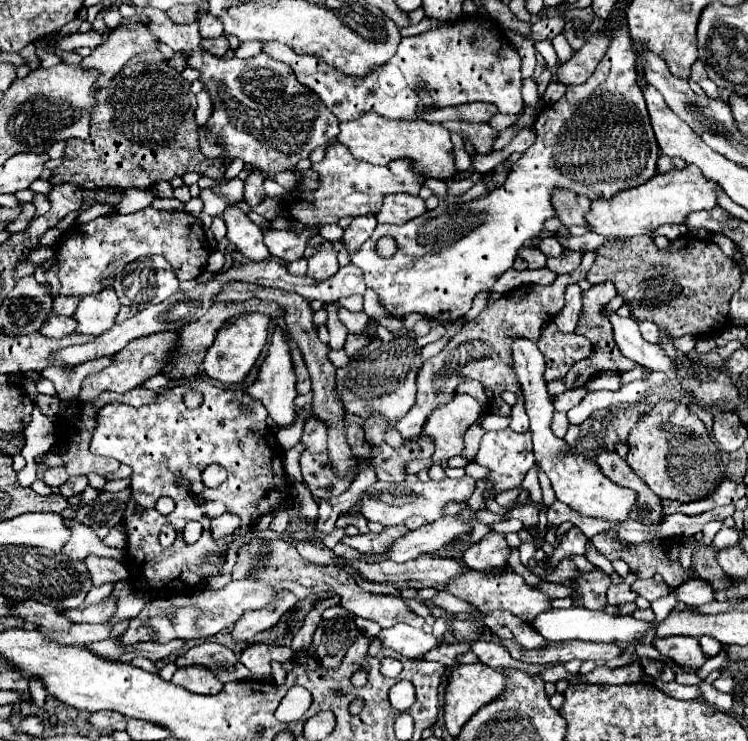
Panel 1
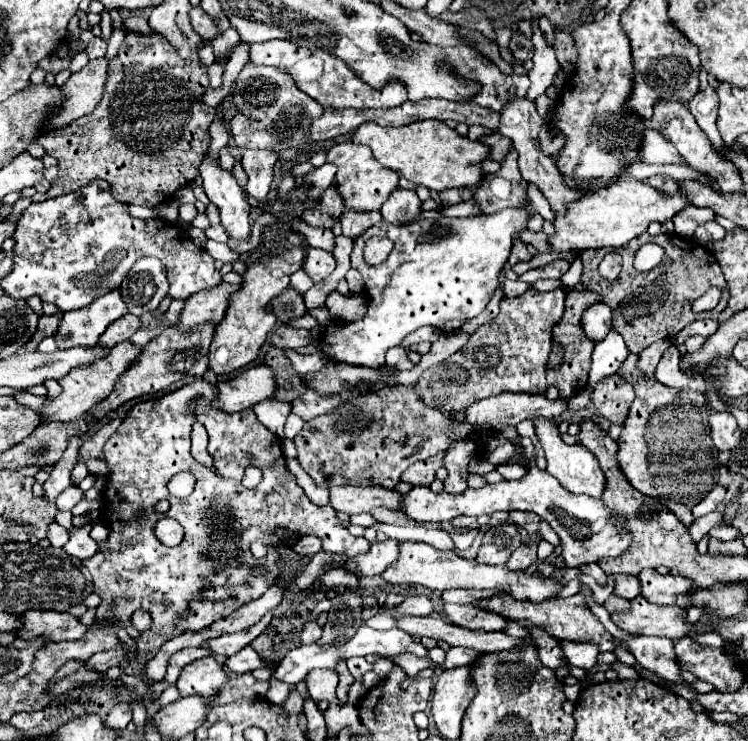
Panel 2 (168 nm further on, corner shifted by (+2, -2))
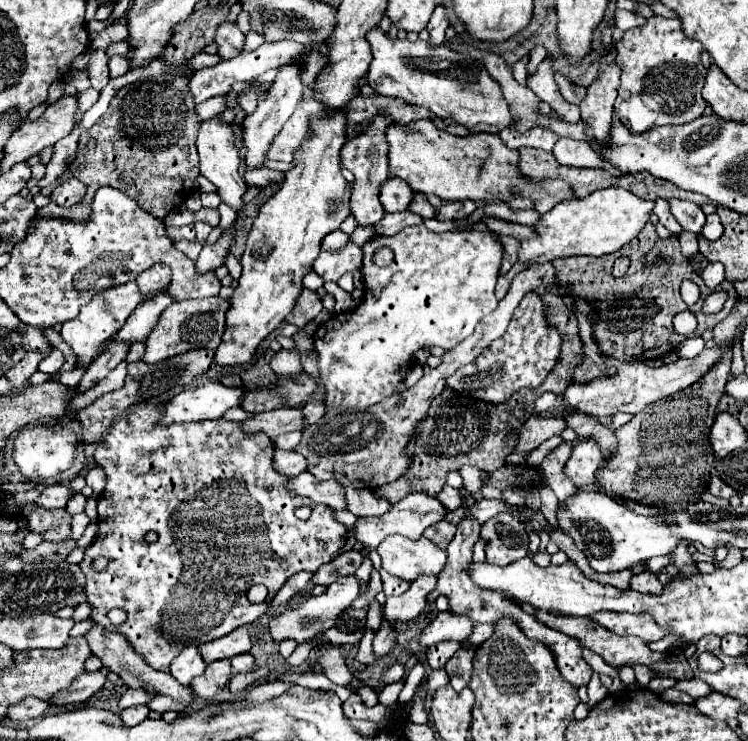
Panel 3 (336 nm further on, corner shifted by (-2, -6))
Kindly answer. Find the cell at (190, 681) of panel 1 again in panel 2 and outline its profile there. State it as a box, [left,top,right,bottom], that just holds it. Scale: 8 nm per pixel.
[176,655,228,697]

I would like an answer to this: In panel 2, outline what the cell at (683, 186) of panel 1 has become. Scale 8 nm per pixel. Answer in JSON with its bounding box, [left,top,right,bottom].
[550,179,688,251]

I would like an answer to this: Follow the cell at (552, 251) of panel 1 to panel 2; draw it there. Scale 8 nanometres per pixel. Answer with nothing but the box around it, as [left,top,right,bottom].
[518,229,552,253]

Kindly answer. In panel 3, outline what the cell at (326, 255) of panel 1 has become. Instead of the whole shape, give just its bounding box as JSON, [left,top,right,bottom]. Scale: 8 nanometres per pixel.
[314,243,362,281]

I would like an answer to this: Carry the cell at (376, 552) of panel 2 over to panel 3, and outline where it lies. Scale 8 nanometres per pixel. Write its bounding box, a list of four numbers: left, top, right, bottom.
[270,575,360,643]

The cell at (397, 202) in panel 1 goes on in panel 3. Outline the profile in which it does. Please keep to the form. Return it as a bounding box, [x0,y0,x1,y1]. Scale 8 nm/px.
[380,177,414,213]

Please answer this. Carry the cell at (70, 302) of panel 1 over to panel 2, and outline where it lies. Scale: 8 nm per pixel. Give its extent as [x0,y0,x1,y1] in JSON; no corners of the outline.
[26,313,62,351]

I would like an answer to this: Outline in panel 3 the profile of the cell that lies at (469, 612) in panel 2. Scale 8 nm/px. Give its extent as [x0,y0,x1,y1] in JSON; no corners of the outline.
[420,611,474,647]

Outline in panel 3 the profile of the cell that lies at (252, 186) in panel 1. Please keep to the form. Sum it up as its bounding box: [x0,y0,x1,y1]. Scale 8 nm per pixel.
[244,65,304,171]

